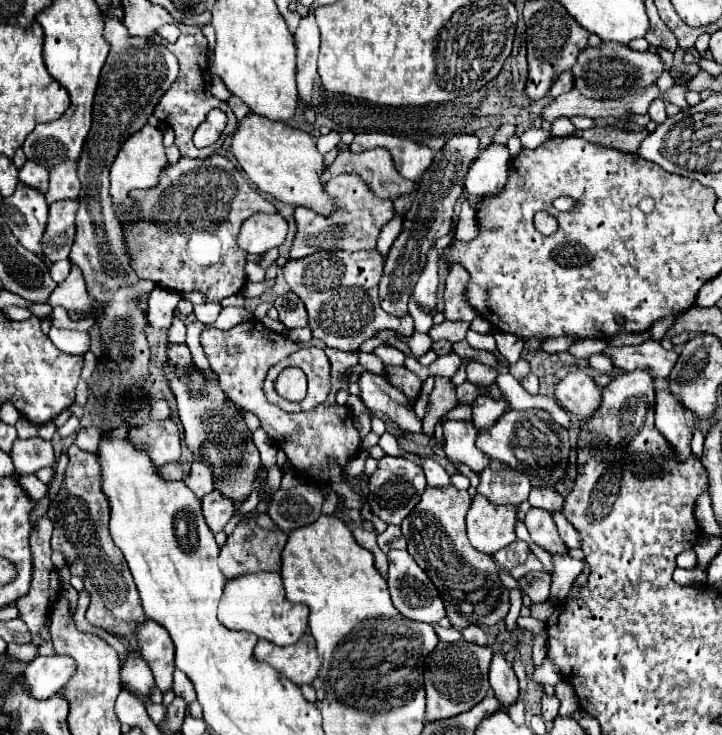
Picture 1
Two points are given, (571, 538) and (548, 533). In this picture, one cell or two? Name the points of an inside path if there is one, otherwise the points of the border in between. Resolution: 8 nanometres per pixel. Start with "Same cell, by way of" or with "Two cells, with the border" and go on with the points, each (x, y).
Two cells, with the border (553, 515), (554, 520), (557, 522), (556, 526), (558, 527), (560, 538), (564, 541), (564, 544), (566, 544), (566, 546), (569, 549)

